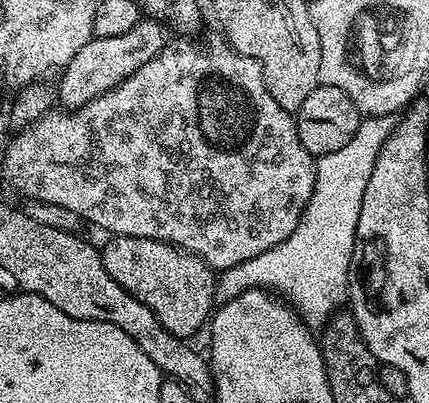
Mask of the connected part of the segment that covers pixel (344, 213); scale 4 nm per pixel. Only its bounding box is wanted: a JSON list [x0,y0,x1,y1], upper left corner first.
[219,114,397,328]

